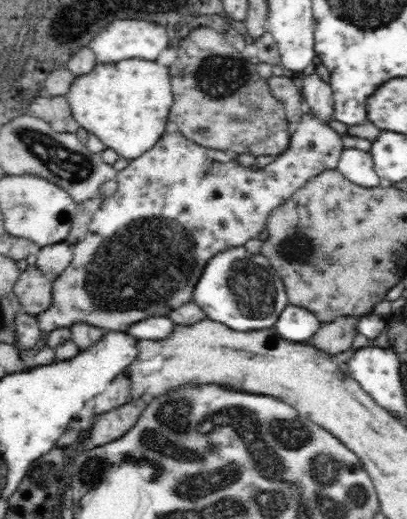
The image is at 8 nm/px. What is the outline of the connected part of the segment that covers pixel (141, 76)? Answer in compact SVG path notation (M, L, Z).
M124 58L115 64L97 62L91 72L75 77L67 91L66 99L72 109L72 118L80 127L94 134L107 148L113 149L118 157L130 161L152 149L165 135L166 123L169 121L168 116L173 104L169 68L155 61L138 58Z

